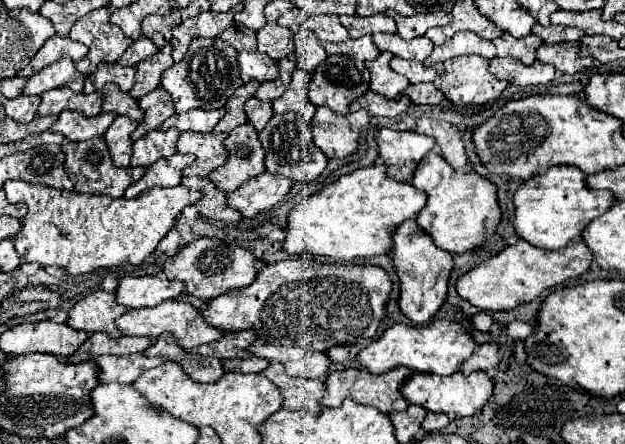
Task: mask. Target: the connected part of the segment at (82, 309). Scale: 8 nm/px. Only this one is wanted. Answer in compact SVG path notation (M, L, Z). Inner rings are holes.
M95 291L87 297L83 297L75 307L69 311L67 325L73 329L83 329L89 333L95 331L107 331L111 337L121 337L123 333L117 329L115 319L129 309L119 305L115 301L115 293L105 293L105 291Z

